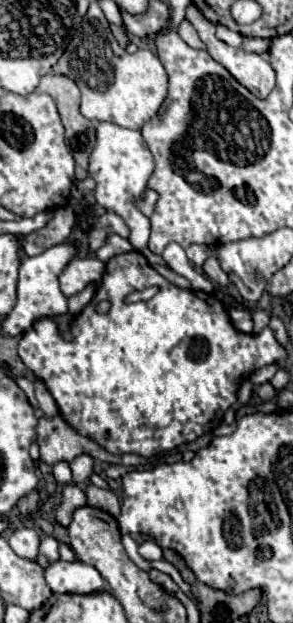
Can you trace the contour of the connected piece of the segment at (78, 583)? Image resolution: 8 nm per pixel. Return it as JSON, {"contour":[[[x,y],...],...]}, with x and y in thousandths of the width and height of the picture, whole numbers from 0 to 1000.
{"contour":[[[215,897],[181,900],[154,910],[154,929],[181,952],[263,952],[311,955],[365,949],[365,936],[324,910],[304,910],[276,900],[229,904]]]}

